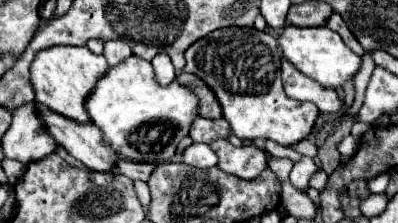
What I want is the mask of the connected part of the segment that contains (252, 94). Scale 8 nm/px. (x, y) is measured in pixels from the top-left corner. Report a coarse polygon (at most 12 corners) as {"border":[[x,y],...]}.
{"border":[[222,28],[184,52],[232,134],[294,146],[320,112],[286,96],[278,42]]}

